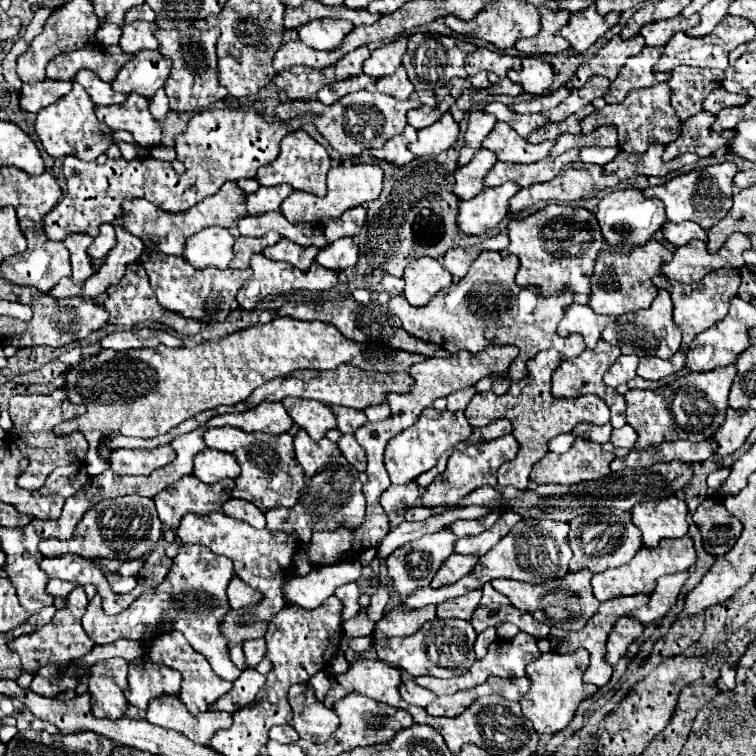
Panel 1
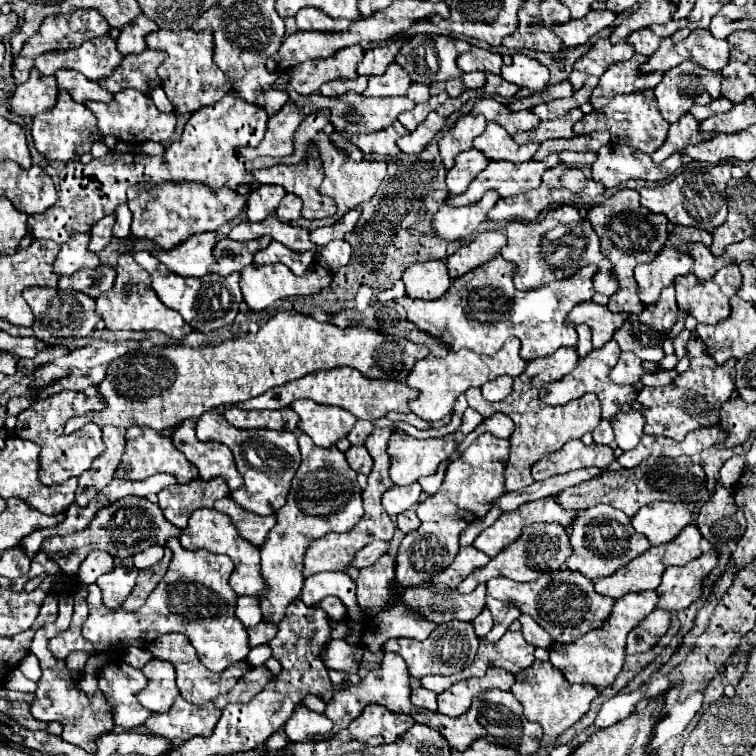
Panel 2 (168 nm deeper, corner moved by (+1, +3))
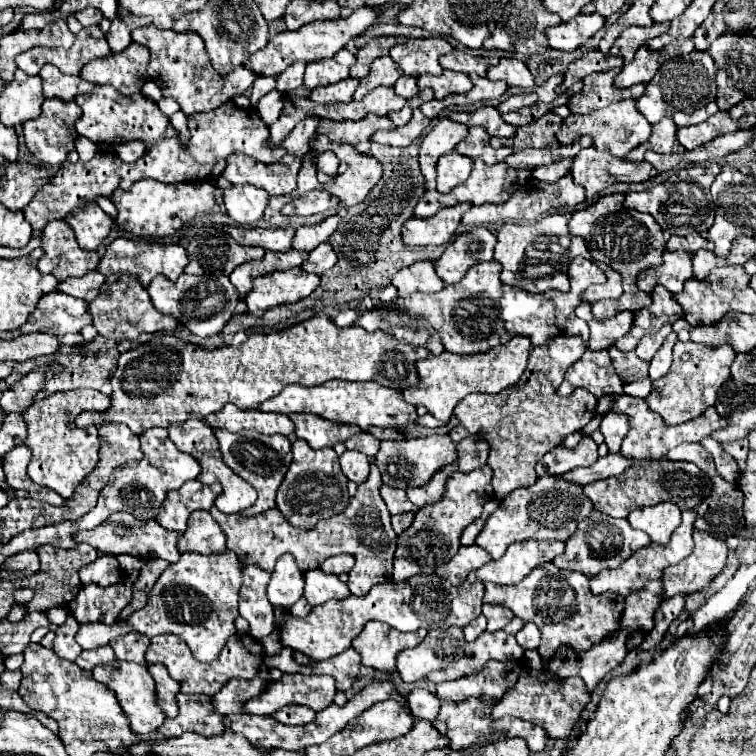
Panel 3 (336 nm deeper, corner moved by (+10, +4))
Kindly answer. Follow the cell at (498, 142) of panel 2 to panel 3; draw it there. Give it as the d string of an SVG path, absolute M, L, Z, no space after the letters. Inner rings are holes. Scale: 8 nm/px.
M472 126L468 136L456 146L458 152L462 152L464 156L470 156L472 160L480 158L484 160L486 164L498 164L498 162L504 162L506 156L510 156L514 150L510 146L502 146L502 148L492 148L490 146L490 136L484 128L480 126Z

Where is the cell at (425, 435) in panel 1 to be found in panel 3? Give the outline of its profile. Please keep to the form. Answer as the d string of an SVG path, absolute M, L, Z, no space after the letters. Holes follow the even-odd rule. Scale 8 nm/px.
M430 436L430 438L406 438L406 440L384 440L376 454L376 464L382 474L382 482L394 488L416 488L430 480L430 476L442 466L456 460L456 444L450 436Z

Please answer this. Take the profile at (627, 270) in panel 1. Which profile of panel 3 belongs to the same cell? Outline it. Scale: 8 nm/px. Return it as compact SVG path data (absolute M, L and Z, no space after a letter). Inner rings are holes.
M664 250L664 264L658 268L642 270L636 284L646 294L650 294L658 284L662 284L670 292L682 292L682 284L690 278L694 278L692 256L688 252Z

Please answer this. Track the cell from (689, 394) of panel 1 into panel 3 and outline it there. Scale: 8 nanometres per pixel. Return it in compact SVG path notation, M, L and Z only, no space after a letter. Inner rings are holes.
M692 340L674 344L674 362L668 370L668 376L654 380L650 396L646 396L648 406L658 412L666 426L678 426L682 422L692 420L706 408L716 404L716 394L720 386L730 378L730 364L736 352L730 344L722 344L720 348L710 348L704 344L696 344Z

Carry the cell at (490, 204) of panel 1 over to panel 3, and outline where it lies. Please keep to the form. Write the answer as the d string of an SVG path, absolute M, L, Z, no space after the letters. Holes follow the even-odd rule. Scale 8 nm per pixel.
M456 204L452 208L442 208L430 218L412 216L402 228L402 240L408 246L428 246L428 244L446 244L456 228L460 226L462 214L468 212L472 204Z

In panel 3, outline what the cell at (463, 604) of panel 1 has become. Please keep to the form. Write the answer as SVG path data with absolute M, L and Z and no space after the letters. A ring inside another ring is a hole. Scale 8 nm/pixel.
M436 574L412 576L402 584L384 582L370 588L362 598L348 596L344 600L328 600L320 606L314 606L306 618L294 618L292 614L282 624L282 644L306 654L312 660L326 660L338 652L350 648L352 640L362 632L364 624L370 620L380 620L390 624L400 632L414 632L418 628L450 628L450 626L468 626L482 612L482 582L464 582L452 586L448 580L438 578Z

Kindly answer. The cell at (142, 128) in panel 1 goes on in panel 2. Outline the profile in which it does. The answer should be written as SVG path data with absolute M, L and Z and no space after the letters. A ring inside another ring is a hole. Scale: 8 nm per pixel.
M125 89L113 95L111 103L99 103L99 101L89 101L87 107L93 111L93 115L97 117L97 125L99 125L99 133L103 137L113 135L123 143L129 145L139 145L145 141L157 141L157 143L165 143L171 133L175 131L175 113L163 113L155 107L155 103L151 101L149 95L133 91L133 89Z

